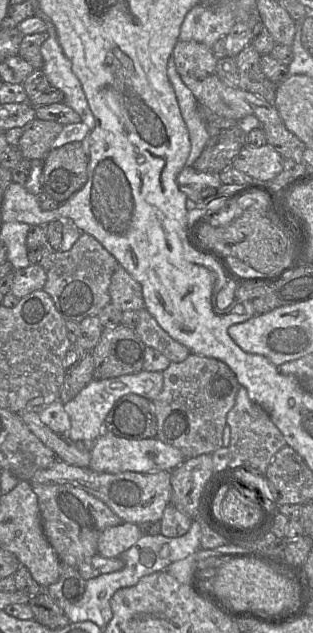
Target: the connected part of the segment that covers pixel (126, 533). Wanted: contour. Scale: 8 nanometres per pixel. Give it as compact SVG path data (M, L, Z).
M122 522L106 528L98 540L98 554L106 558L119 557L141 537L137 524Z

